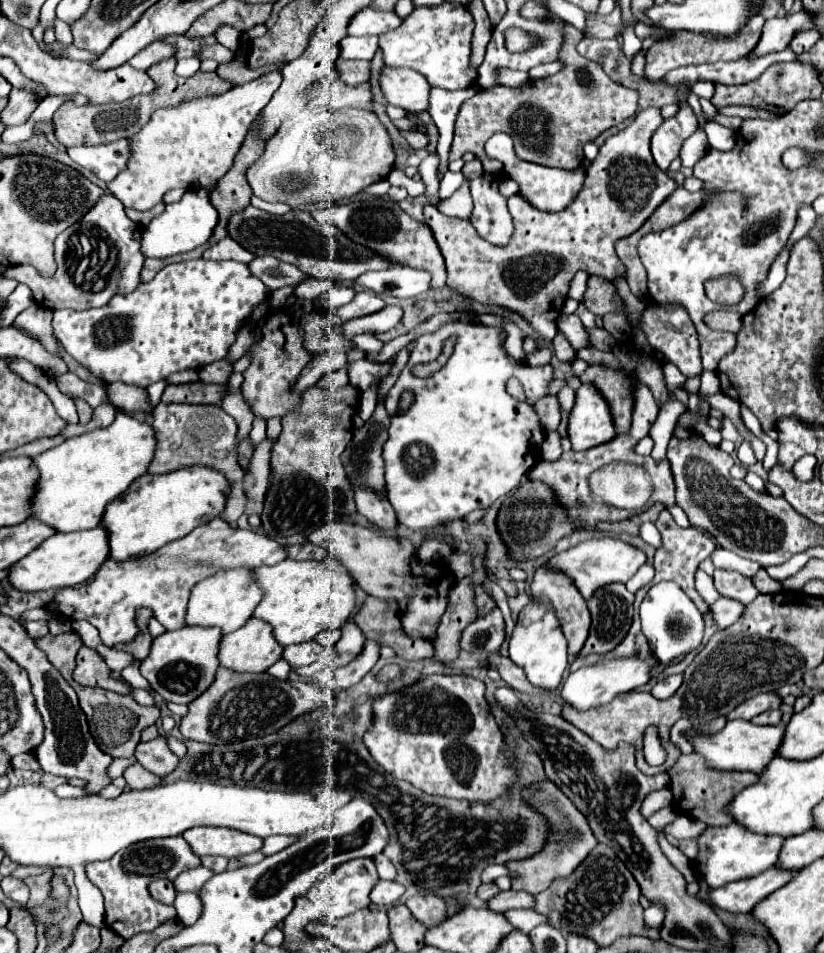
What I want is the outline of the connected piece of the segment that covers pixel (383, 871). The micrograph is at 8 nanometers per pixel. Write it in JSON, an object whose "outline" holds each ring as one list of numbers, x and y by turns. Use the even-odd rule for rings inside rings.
{"outline":[[377,854,375,858,375,866,377,866,377,872,379,872,379,878,385,878,385,880,393,880,395,878,395,866,393,862,389,862,389,858,385,858,385,854]]}

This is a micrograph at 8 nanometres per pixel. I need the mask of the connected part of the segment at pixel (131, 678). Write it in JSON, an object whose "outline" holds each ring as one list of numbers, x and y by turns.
{"outline":[[133,660,127,668,123,668,121,676,125,676,127,682,131,682,135,688,149,690,149,682,145,682,145,678,139,674,139,660]]}

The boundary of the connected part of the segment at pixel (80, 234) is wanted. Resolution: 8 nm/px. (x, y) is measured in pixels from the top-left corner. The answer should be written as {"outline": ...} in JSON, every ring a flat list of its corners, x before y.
{"outline":[[105,194,93,210,55,238,57,270,53,276,41,276,33,266,9,266,3,274,27,284,35,302,43,308,99,308,105,306,113,294,125,294,139,284,139,272,145,260,139,252,139,230,141,226,125,216,123,204,113,194]]}

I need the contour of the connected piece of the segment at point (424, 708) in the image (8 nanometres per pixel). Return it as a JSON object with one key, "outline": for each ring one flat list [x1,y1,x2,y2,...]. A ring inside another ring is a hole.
{"outline":[[425,676,411,688,403,692,385,694,373,704,375,720,369,732,365,734,365,746,381,764,383,770,393,774,397,780,411,782,415,788,471,802,491,802,505,794,507,786,515,780,515,766,511,754,503,752,503,734,495,724,495,718,489,712,485,702,485,684,471,676]]}

